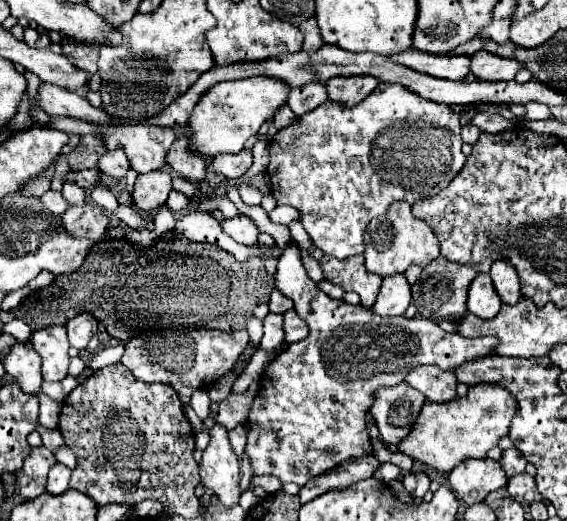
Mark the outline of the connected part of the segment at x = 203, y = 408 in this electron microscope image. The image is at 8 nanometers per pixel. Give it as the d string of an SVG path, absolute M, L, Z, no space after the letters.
M196 390L196 392L192 394L190 406L194 408L196 416L200 416L202 420L206 420L206 418L208 418L208 412L210 412L210 398L208 398L206 390Z

